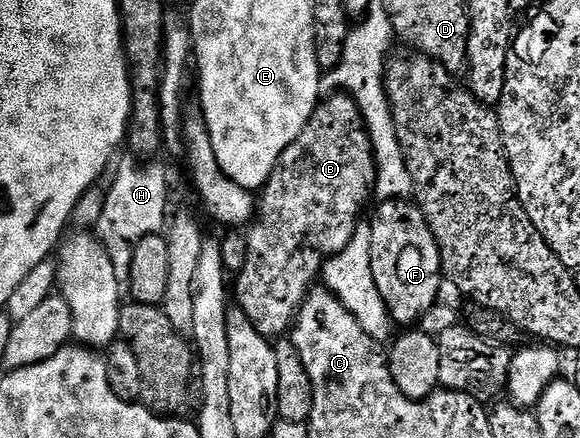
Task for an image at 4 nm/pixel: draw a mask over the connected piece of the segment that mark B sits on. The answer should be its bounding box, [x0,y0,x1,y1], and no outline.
[232,94,375,338]

